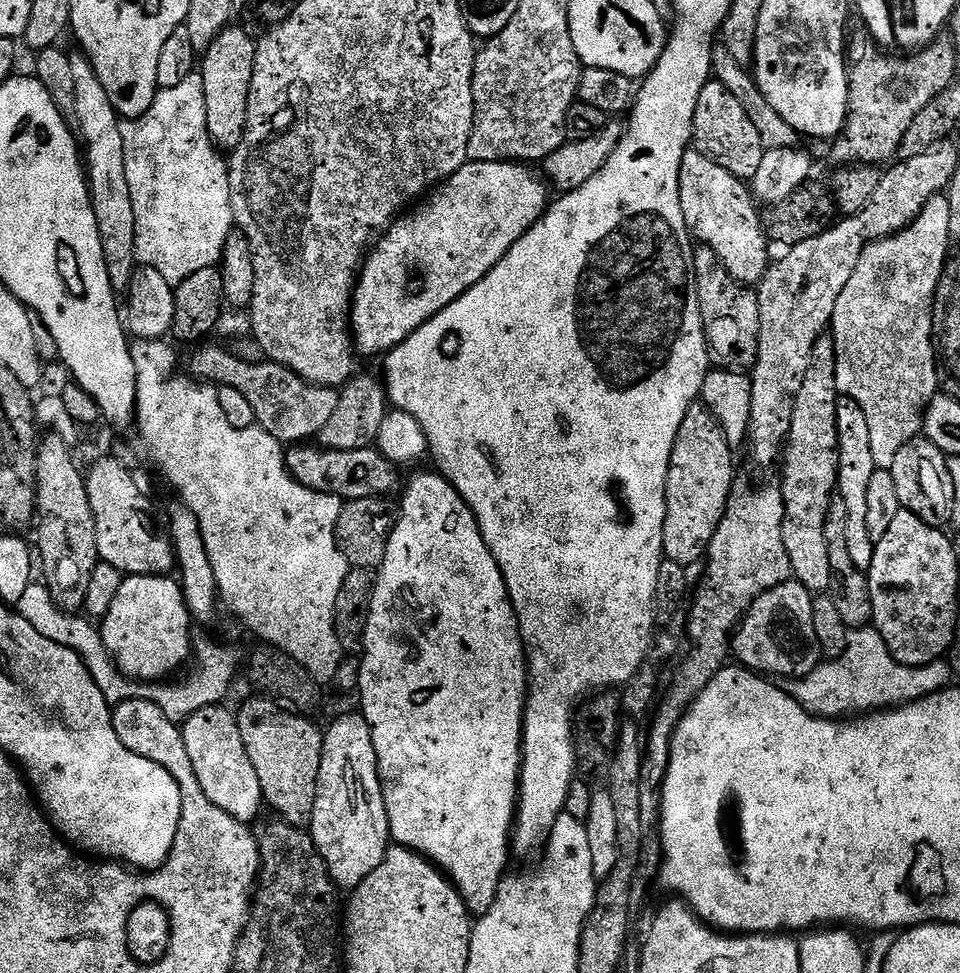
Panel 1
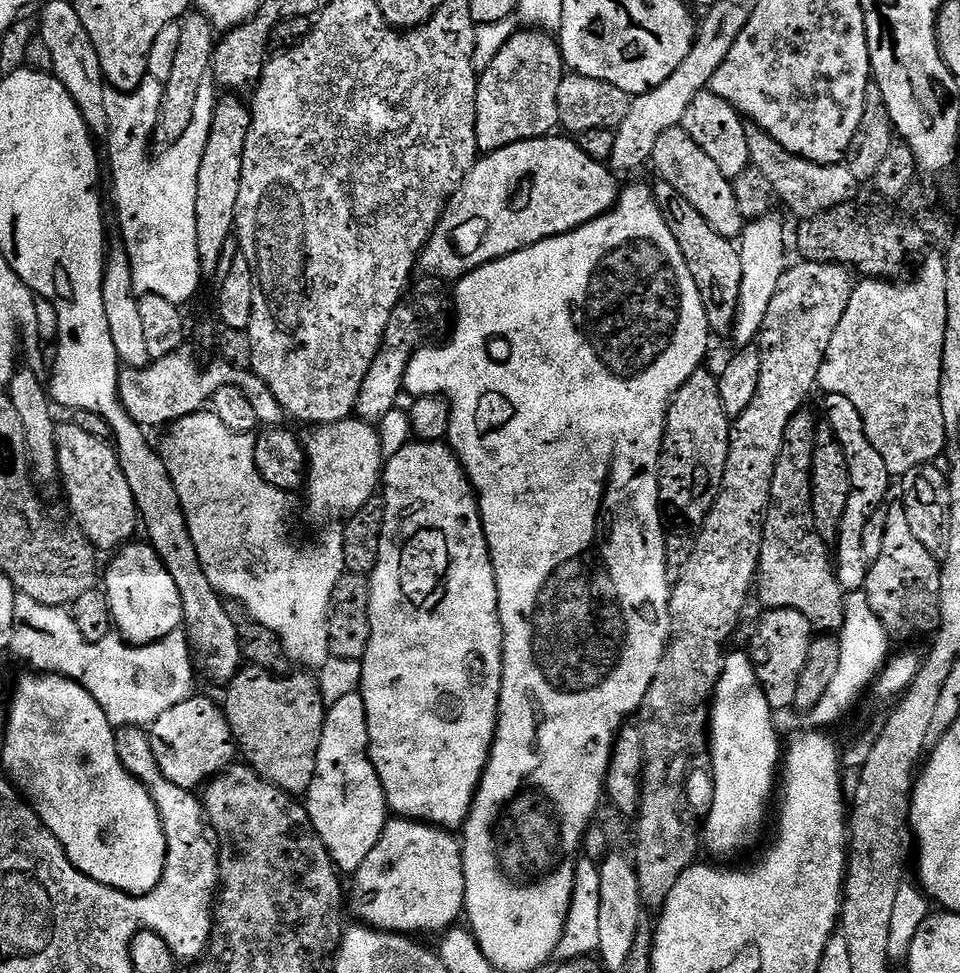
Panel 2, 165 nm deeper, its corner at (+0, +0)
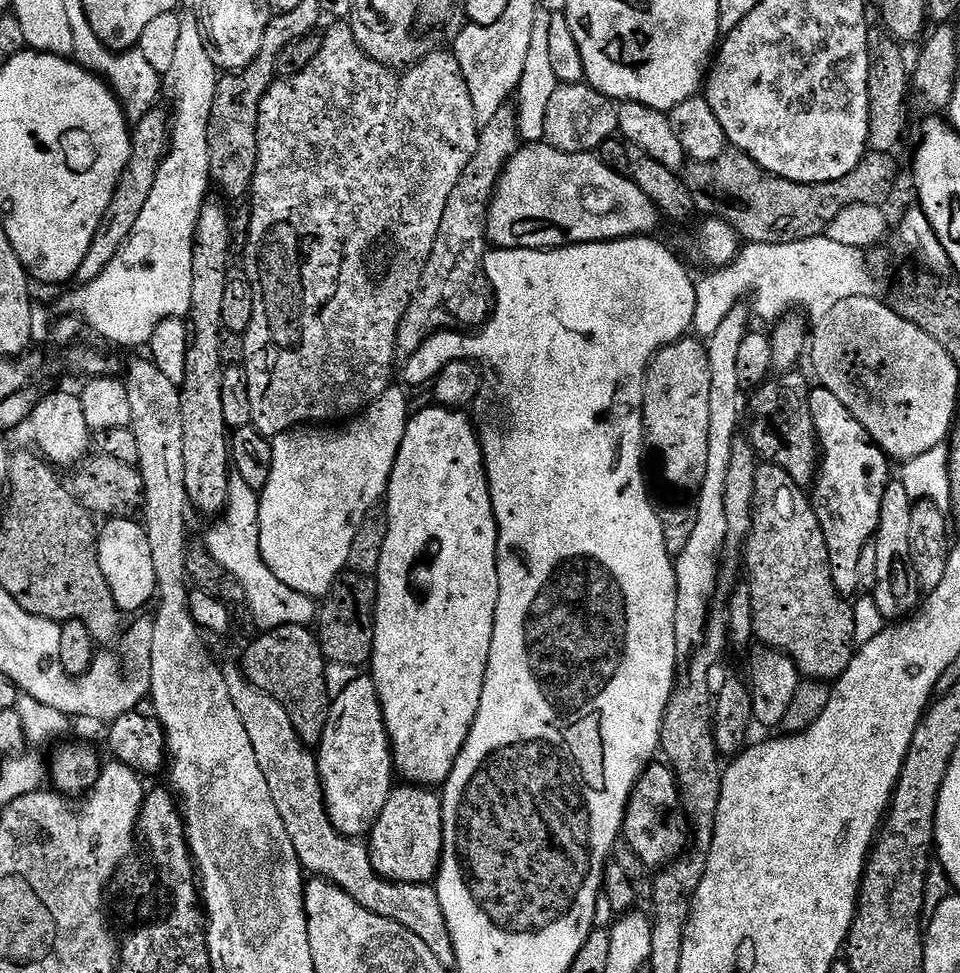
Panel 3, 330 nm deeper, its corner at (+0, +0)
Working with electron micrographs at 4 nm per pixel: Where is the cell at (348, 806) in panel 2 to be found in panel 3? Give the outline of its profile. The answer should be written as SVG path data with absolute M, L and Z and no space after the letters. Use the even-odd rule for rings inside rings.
M362 674L333 699L326 730L318 745L318 763L330 822L344 836L367 837L394 787L392 743L388 741L380 695L371 675Z

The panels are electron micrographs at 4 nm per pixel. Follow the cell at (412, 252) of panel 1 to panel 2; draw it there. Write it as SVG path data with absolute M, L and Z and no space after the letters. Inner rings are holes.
M525 142L522 144L511 144L497 152L489 152L481 155L475 166L466 174L466 178L458 186L458 190L453 194L451 200L444 208L442 218L438 222L438 226L432 231L432 236L428 240L428 245L424 251L420 253L418 261L419 271L433 272L440 280L449 280L455 282L461 276L470 274L475 268L480 268L483 264L488 264L492 260L497 260L503 256L514 254L523 248L534 246L543 240L549 240L555 236L561 236L567 232L573 232L575 228L581 228L584 224L589 224L592 220L598 219L599 216L604 216L607 212L611 212L612 207L616 205L622 191L621 185L616 185L618 180L617 173L613 172L607 163L590 158L590 154L586 154L579 146L579 143L572 144L544 144L548 142Z

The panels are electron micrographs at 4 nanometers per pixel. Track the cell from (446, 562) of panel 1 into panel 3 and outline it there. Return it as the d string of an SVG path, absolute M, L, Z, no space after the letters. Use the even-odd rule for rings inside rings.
M431 406L421 412L413 411L408 418L406 434L394 462L392 476L388 479L386 507L389 514L389 533L382 547L381 561L374 575L376 582L376 629L370 661L370 675L380 695L388 741L392 743L392 762L401 781L412 786L443 786L454 770L454 764L478 714L482 702L482 686L486 678L486 666L490 658L490 642L494 634L494 614L498 606L498 566L496 565L496 515L488 489L488 471L484 468L484 451L476 435L473 421L464 417L463 411L454 408Z

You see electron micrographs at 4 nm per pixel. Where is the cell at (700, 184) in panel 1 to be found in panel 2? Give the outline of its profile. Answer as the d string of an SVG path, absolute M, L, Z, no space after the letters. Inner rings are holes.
M683 126L666 130L658 137L650 164L656 167L656 176L674 186L690 202L690 206L694 206L694 210L698 210L698 214L702 214L702 218L706 218L706 222L710 222L710 226L722 234L722 238L735 241L743 232L746 221L738 210L738 198L732 189L733 181L722 174L722 170L718 170L717 164L706 155L706 150L702 150L702 146L698 146L698 142L686 134Z

